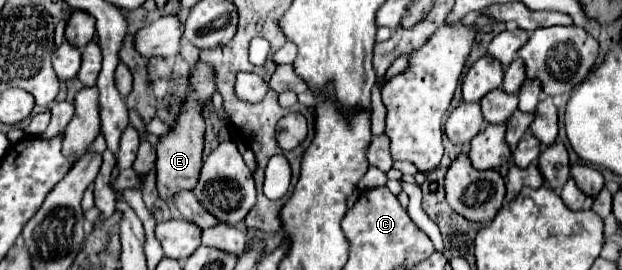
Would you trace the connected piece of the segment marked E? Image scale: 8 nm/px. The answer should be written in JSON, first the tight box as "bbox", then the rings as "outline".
{"bbox":[156,61,216,201],"outline":[[[202,61],[196,63],[196,67],[190,71],[190,83],[192,83],[192,93],[188,95],[182,113],[178,115],[178,121],[174,125],[174,131],[168,133],[166,137],[160,139],[156,151],[158,151],[158,161],[156,161],[156,187],[158,195],[164,201],[170,201],[176,197],[180,191],[192,191],[198,183],[200,177],[200,167],[202,167],[202,147],[204,147],[204,117],[202,117],[202,105],[208,103],[212,93],[216,91],[214,87],[214,71]]]}

